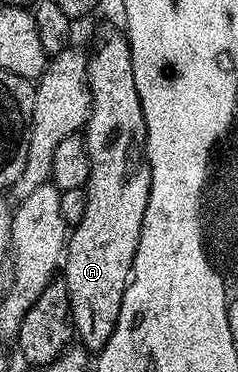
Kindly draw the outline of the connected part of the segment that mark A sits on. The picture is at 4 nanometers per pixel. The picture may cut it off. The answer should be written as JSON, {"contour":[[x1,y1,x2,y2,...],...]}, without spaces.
{"contour":[[106,27,94,39,94,48,89,48,89,58,86,60,86,84,90,86,90,116,86,118,86,126,84,128,84,138,86,141,86,152,90,154,90,180,86,182,86,204,84,205,84,217,69,232,68,242,64,255,64,282,68,289,68,297,70,298,70,321,74,329,77,342,85,347,90,353,97,353,104,349,104,345,108,345,108,337,112,337,112,333,118,324,120,317,120,305,124,301,124,293,126,285,130,281,130,273,134,270,134,254,138,248,140,241,140,233,142,232,142,222,144,221,144,213,146,206,150,200,150,162,146,159,146,122,144,121,144,109,140,105,140,93,136,93,136,77,132,73,132,61,130,60,130,42,126,40,125,34,121,30,118,31,114,27]]}

